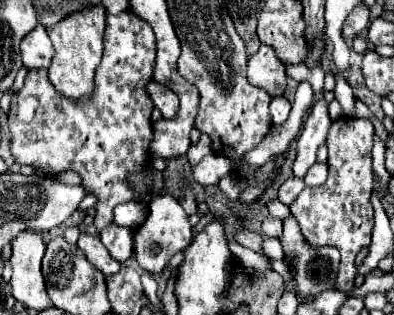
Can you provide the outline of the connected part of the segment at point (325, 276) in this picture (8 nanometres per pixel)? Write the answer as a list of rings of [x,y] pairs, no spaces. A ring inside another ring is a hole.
[[[295,217],[283,219],[283,227],[283,245],[291,257],[299,291],[309,295],[331,291],[339,267],[339,251],[335,247],[311,247],[301,235]]]

